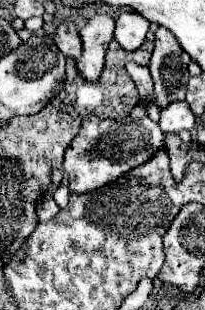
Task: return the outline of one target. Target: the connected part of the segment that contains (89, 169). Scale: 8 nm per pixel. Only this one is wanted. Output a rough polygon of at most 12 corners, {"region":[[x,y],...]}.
{"region":[[149,117],[83,119],[65,149],[83,195],[149,161],[165,135]]}

